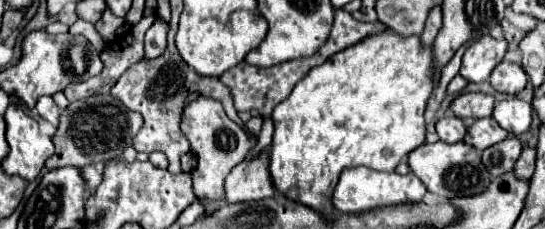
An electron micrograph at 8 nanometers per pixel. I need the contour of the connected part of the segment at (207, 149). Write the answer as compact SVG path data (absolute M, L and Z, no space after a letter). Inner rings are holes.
M201 96L199 100L195 100L193 104L189 104L185 108L183 120L181 120L181 130L187 136L191 150L197 158L197 168L191 172L195 196L223 202L223 182L225 182L227 174L239 162L243 162L245 154L255 146L255 138L245 136L245 132L227 118L221 102L215 98L209 98L209 96Z

